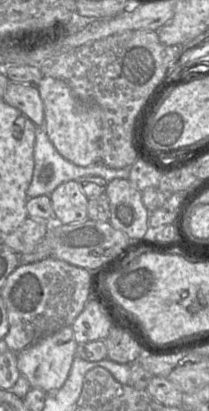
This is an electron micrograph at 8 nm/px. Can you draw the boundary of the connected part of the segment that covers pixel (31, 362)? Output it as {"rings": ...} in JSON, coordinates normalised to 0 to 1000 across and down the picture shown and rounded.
{"rings":[[[316,793],[86,856],[86,900],[129,920],[148,944],[182,944],[215,954],[278,949],[325,920],[354,869],[364,866],[368,839],[344,796]]]}

